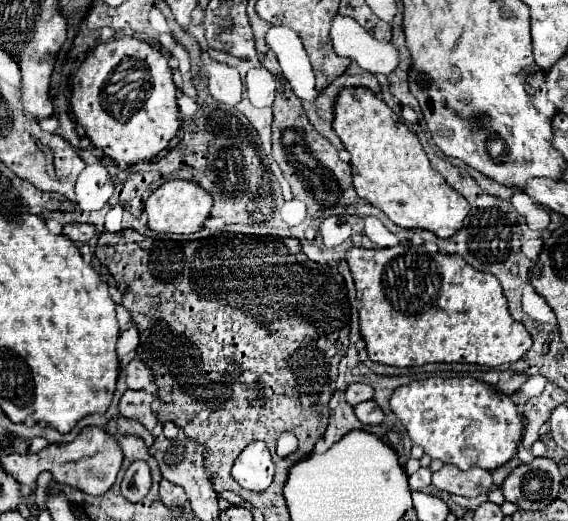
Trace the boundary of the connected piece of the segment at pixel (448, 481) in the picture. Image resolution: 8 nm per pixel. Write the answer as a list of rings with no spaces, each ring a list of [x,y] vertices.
[[[445,464],[439,472],[433,474],[433,486],[449,494],[479,496],[489,492],[489,488],[493,486],[493,480],[489,470],[481,470],[481,468],[459,470],[453,464]]]

